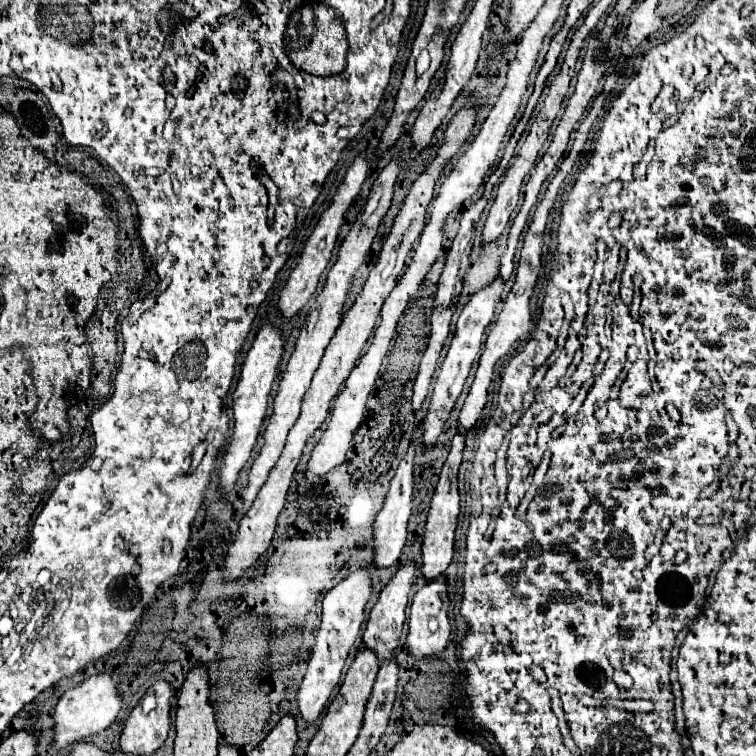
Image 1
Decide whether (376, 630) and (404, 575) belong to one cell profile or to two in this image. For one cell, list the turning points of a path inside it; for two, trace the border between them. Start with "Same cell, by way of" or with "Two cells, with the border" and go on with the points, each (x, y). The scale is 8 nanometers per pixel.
Same cell, by way of (388, 605)

